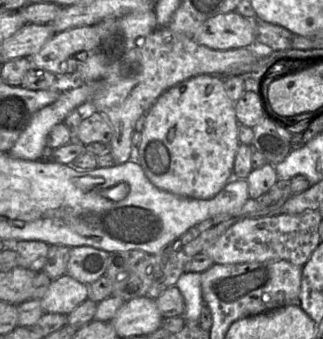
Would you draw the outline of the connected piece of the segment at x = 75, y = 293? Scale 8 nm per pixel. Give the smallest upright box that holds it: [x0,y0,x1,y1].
[41,273,88,315]

